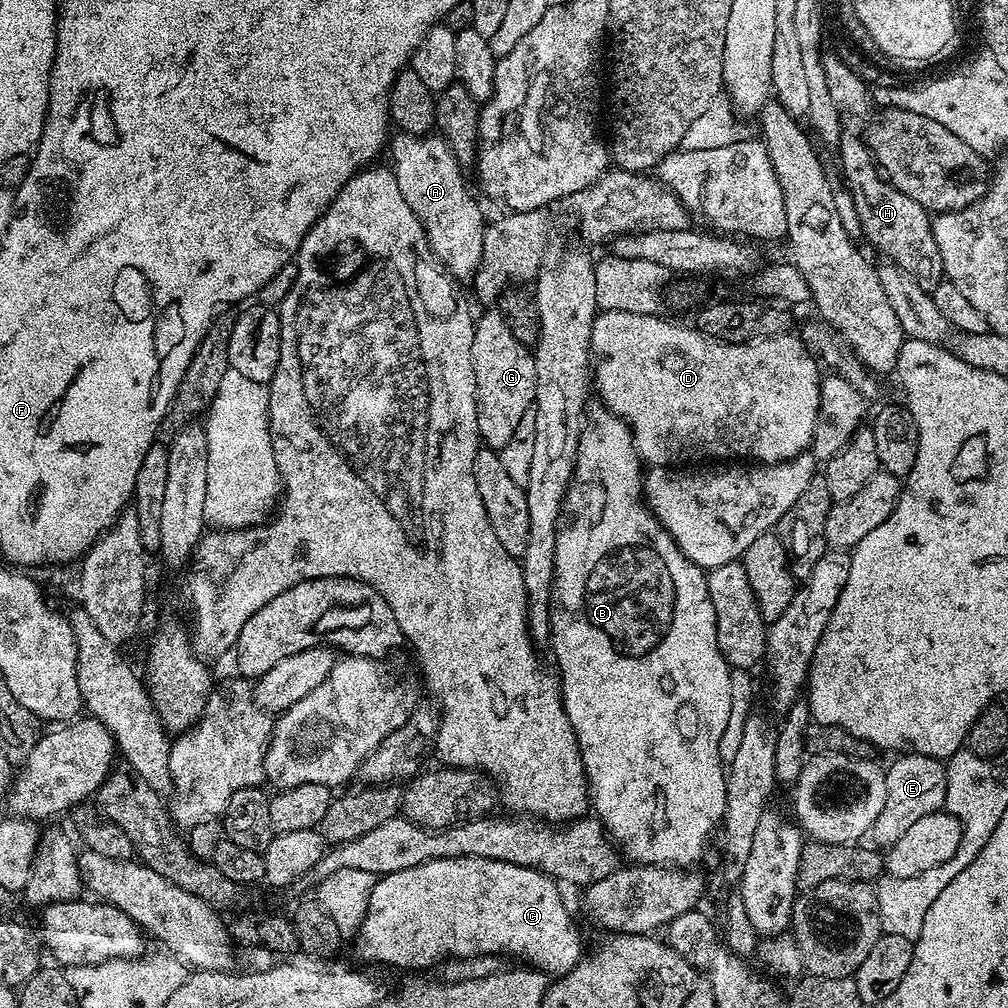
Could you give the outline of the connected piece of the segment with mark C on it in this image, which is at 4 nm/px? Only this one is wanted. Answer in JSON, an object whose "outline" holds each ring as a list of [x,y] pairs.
{"outline":[[[454,856],[452,858],[438,858],[425,864],[410,866],[410,870],[398,870],[385,876],[380,876],[376,881],[374,890],[370,896],[370,906],[366,918],[362,922],[358,933],[359,939],[364,939],[364,948],[376,960],[384,964],[397,964],[400,968],[428,968],[432,963],[443,961],[445,958],[459,958],[462,956],[494,956],[499,957],[500,952],[508,956],[521,956],[521,961],[527,962],[531,967],[553,977],[565,976],[571,972],[579,960],[577,953],[577,939],[582,935],[581,929],[576,929],[572,920],[563,920],[560,917],[560,891],[561,885],[551,876],[541,872],[539,868],[527,868],[521,864],[511,864],[505,860],[484,858],[482,856]]]}

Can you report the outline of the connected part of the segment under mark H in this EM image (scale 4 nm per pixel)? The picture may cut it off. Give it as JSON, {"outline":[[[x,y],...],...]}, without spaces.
{"outline":[[[844,134],[838,145],[839,171],[852,193],[858,218],[861,220],[863,239],[869,240],[884,255],[885,261],[896,264],[906,274],[913,276],[924,290],[931,292],[945,279],[942,254],[934,242],[932,222],[927,208],[914,198],[906,198],[902,190],[889,184],[882,175],[876,159],[863,139]]]}

